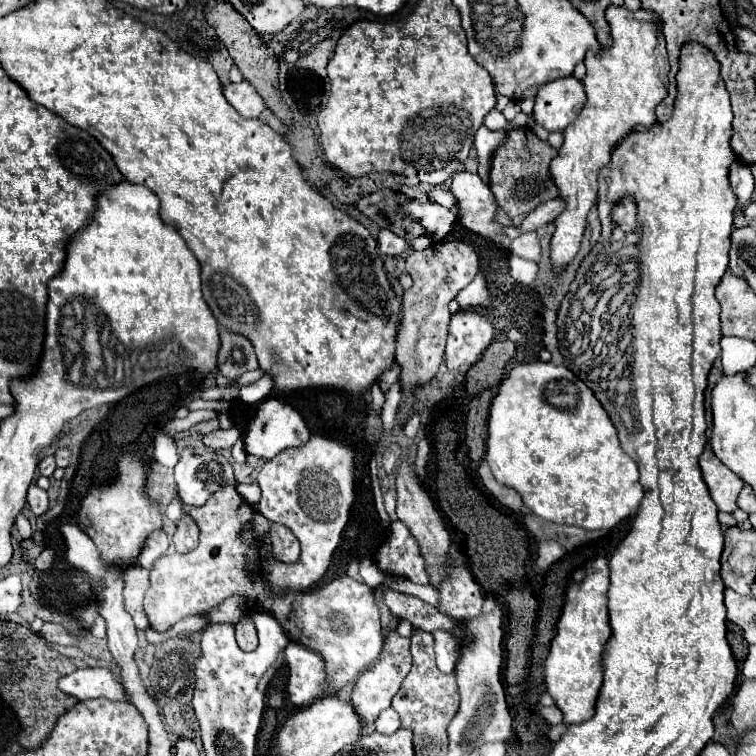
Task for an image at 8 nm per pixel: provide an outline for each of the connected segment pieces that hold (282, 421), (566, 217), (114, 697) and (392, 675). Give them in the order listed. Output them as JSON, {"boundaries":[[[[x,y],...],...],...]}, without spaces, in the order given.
{"boundaries":[[[[267,397],[259,409],[257,409],[257,415],[251,419],[249,423],[249,429],[243,437],[243,443],[245,443],[245,451],[249,455],[255,455],[259,459],[273,459],[277,453],[289,449],[289,447],[301,447],[309,441],[309,429],[303,421],[303,417],[287,403],[275,399],[275,397]]],[[[609,5],[605,17],[611,27],[613,47],[601,49],[599,55],[593,55],[591,51],[587,53],[587,75],[583,79],[587,103],[577,119],[565,129],[563,147],[551,161],[551,175],[557,185],[559,199],[565,201],[565,209],[553,221],[555,233],[549,257],[557,277],[579,251],[581,237],[587,227],[587,213],[597,205],[599,173],[609,165],[617,141],[623,141],[637,129],[637,125],[651,127],[657,121],[655,107],[667,97],[669,87],[669,61],[657,17],[643,9],[627,11],[623,5]]],[[[85,667],[59,679],[59,689],[81,701],[107,697],[111,701],[129,701],[121,681],[109,667]]],[[[391,631],[383,645],[381,659],[357,679],[353,695],[351,695],[351,705],[353,705],[355,713],[363,719],[365,725],[371,725],[379,717],[379,713],[391,705],[391,699],[399,691],[399,685],[405,679],[405,673],[409,673],[409,669],[411,669],[409,645],[411,645],[409,639],[403,639],[395,631]]]]}

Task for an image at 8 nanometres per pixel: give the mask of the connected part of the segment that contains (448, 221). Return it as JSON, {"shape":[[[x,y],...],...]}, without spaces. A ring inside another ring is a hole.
{"shape":[[[407,201],[403,209],[409,217],[417,219],[427,229],[427,235],[431,241],[441,241],[451,231],[455,221],[455,213],[437,203]]]}

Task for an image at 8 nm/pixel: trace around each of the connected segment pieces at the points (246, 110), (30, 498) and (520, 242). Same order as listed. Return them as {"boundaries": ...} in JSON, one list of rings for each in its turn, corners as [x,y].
{"boundaries":[[[[249,81],[229,83],[223,89],[223,93],[225,93],[227,101],[235,107],[235,111],[243,117],[259,117],[261,111],[265,109],[265,101],[253,89],[253,85],[249,85]]],[[[31,485],[27,491],[27,503],[35,513],[35,515],[43,515],[49,508],[49,497],[47,491],[37,487],[37,485]]],[[[523,233],[517,239],[513,239],[511,245],[513,253],[523,257],[523,259],[531,259],[531,261],[539,261],[541,257],[541,247],[539,247],[539,237],[537,233]]]]}

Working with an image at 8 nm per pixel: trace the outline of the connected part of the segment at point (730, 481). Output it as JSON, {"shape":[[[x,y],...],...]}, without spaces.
{"shape":[[[707,447],[701,457],[699,457],[699,465],[703,471],[703,479],[709,487],[711,499],[715,501],[719,511],[725,513],[733,513],[737,507],[737,495],[743,487],[741,477],[737,477],[737,473],[733,473],[731,469],[727,469],[715,455],[713,451]]]}

